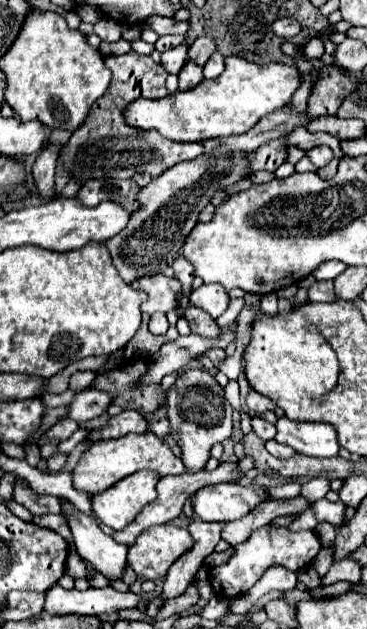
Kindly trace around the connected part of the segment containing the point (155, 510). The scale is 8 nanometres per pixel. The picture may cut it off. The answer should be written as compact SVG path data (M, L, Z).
M220 463L216 471L208 473L208 471L200 471L200 473L194 473L194 475L188 475L188 473L182 473L182 475L172 475L172 477L162 477L160 483L156 485L156 491L158 491L158 497L152 505L146 505L142 509L142 513L136 517L136 521L132 521L130 525L126 525L124 529L112 533L112 539L118 541L118 543L124 543L126 547L132 547L136 543L136 537L148 529L148 527L154 527L154 525L164 525L172 519L176 519L180 513L182 513L182 507L186 503L186 499L196 493L198 489L202 489L204 485L216 485L216 483L224 483L224 481L232 481L232 475L236 471L236 465L234 463Z

